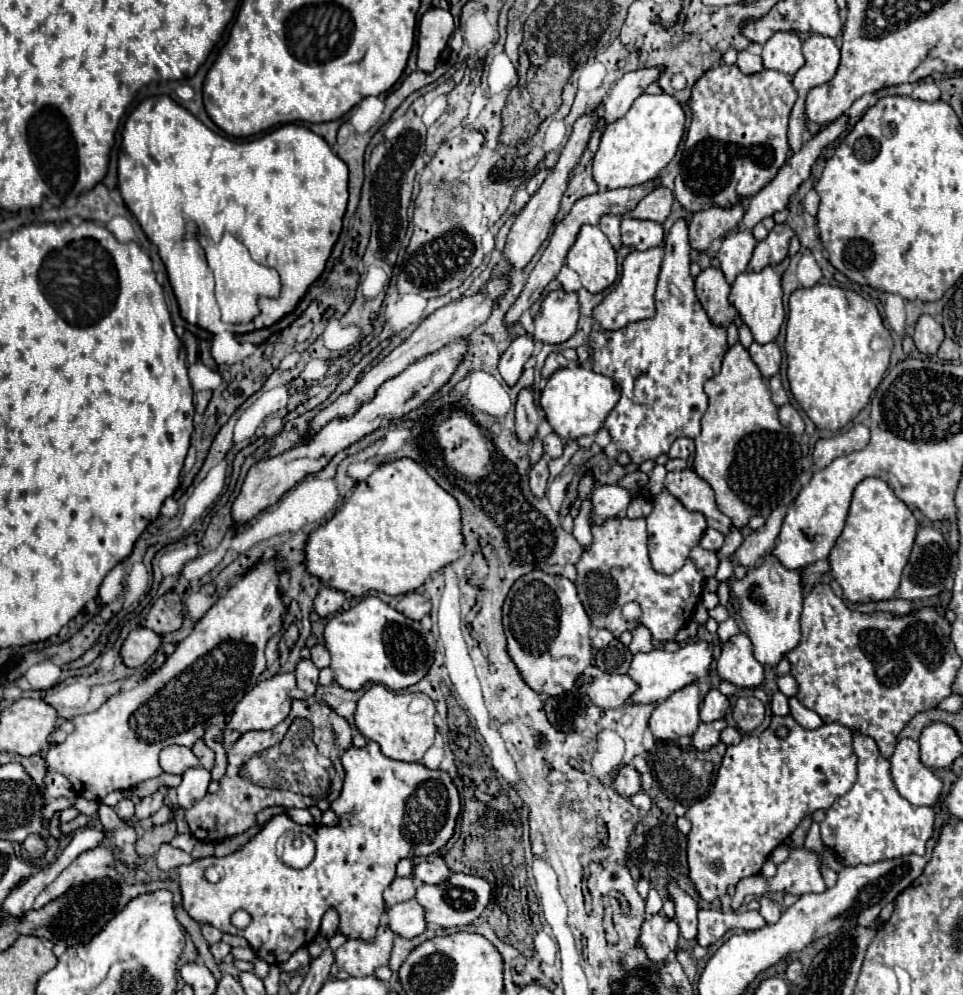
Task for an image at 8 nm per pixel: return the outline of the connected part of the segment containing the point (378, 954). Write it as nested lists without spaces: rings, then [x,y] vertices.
[[[378,926],[374,944],[362,940],[346,940],[336,950],[336,964],[350,976],[372,976],[378,968],[388,966],[394,948],[394,932],[388,926]]]

